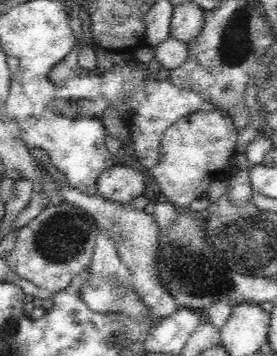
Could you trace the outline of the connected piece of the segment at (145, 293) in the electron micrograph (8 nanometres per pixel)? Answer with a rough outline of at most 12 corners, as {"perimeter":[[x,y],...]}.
{"perimeter":[[56,183],[115,240],[131,289],[156,322],[179,309],[154,264],[153,214]]}

